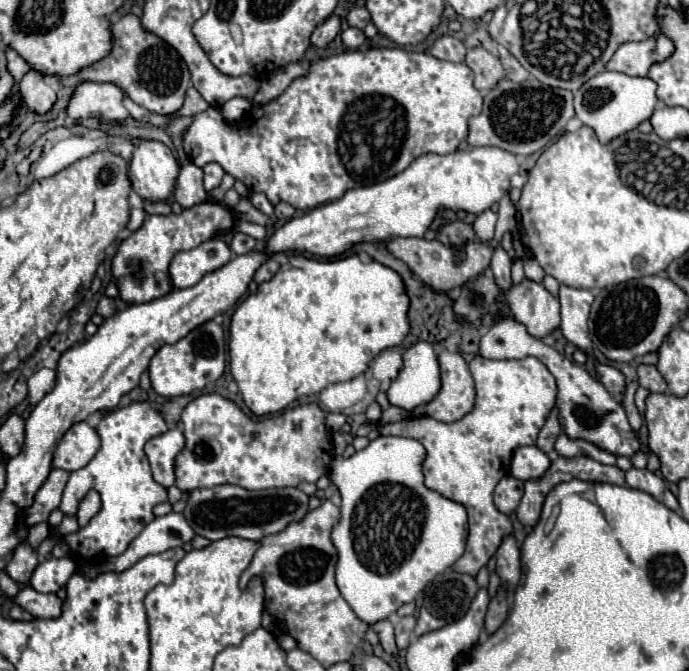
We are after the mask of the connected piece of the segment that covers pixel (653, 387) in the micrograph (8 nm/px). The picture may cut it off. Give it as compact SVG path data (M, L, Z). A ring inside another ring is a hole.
M639 366L637 376L639 376L639 384L649 392L667 392L667 382L657 372L655 366Z

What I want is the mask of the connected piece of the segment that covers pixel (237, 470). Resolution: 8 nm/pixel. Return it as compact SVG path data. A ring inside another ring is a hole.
M201 394L181 414L181 428L187 444L185 450L177 456L175 484L185 492L195 488L213 488L219 484L237 484L245 490L267 490L279 486L297 486L303 480L317 482L327 474L333 456L329 432L323 424L323 418L325 412L317 404L303 404L285 410L281 416L255 422L245 416L241 408L231 400L225 400L219 394Z

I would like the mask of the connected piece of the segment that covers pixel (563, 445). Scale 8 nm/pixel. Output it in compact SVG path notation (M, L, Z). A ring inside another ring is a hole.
M561 434L555 442L555 452L563 458L575 458L575 456L587 456L587 458L593 458L601 464L609 464L609 466L615 466L615 456L585 442L585 440L569 440L565 434Z

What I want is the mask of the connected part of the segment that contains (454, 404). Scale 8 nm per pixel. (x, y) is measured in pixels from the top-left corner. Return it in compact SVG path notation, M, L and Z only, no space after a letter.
M441 350L437 358L441 368L441 390L425 406L425 414L441 422L455 422L473 408L473 378L469 372L469 364L459 352L451 354L447 350Z

